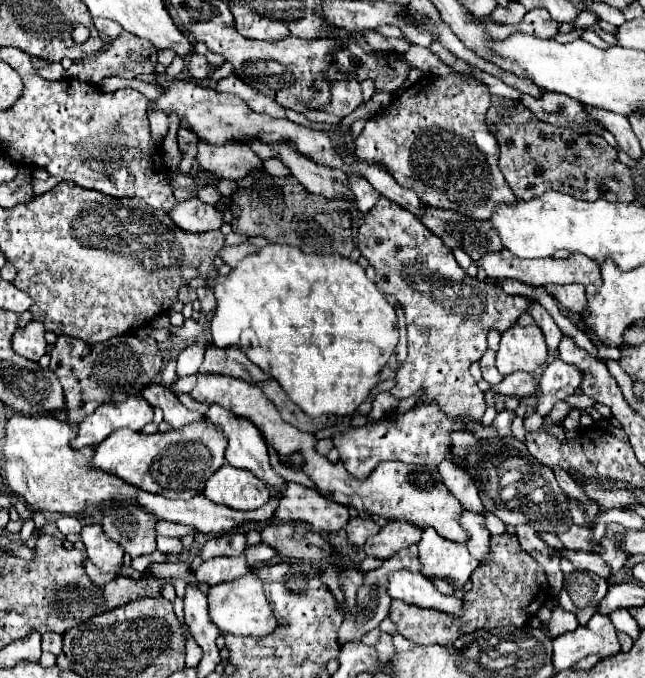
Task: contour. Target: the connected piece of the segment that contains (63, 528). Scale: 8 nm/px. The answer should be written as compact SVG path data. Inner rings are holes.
M63 515L57 520L57 528L59 528L59 532L61 532L63 536L67 536L67 534L79 534L81 528L83 528L83 524L81 524L79 518Z

